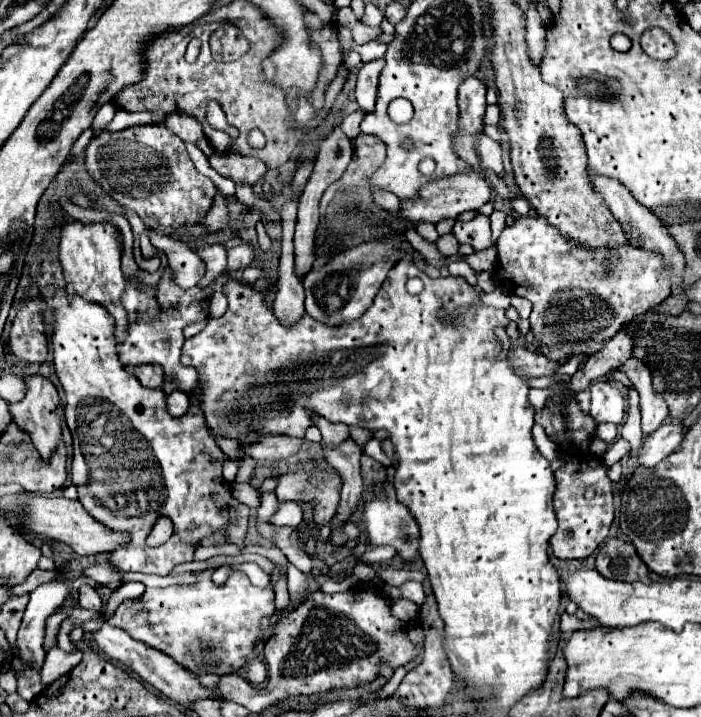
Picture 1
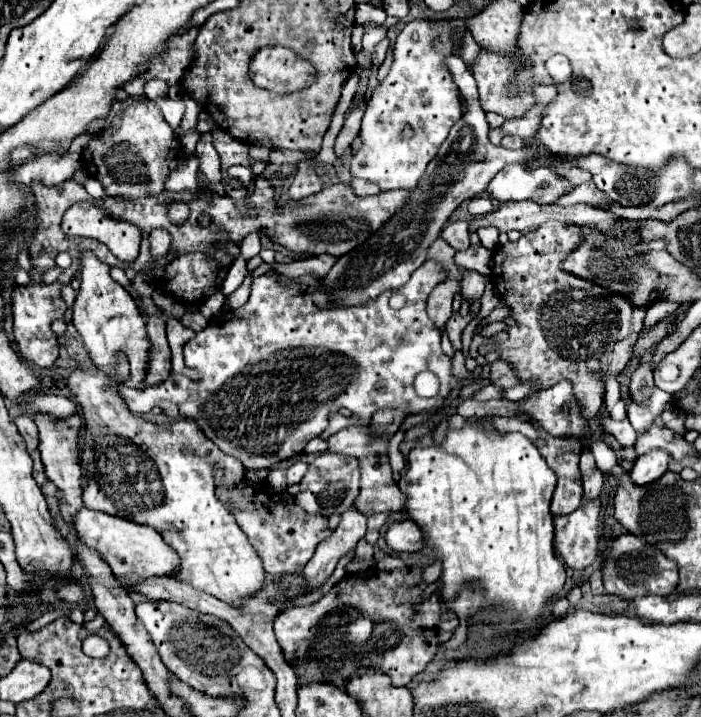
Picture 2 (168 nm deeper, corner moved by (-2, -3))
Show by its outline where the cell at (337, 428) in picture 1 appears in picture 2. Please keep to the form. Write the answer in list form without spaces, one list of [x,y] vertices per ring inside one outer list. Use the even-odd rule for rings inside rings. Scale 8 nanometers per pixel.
[[[354,422],[352,426],[340,430],[340,434],[334,434],[328,438],[328,452],[348,454],[348,456],[358,458],[360,462],[362,484],[360,484],[360,494],[354,502],[354,508],[358,508],[358,512],[362,512],[364,516],[372,516],[378,512],[398,512],[404,508],[404,502],[406,502],[406,494],[398,488],[398,484],[392,478],[390,460],[386,456],[388,440],[390,440],[388,436],[372,434],[372,422],[366,422],[366,424]]]

